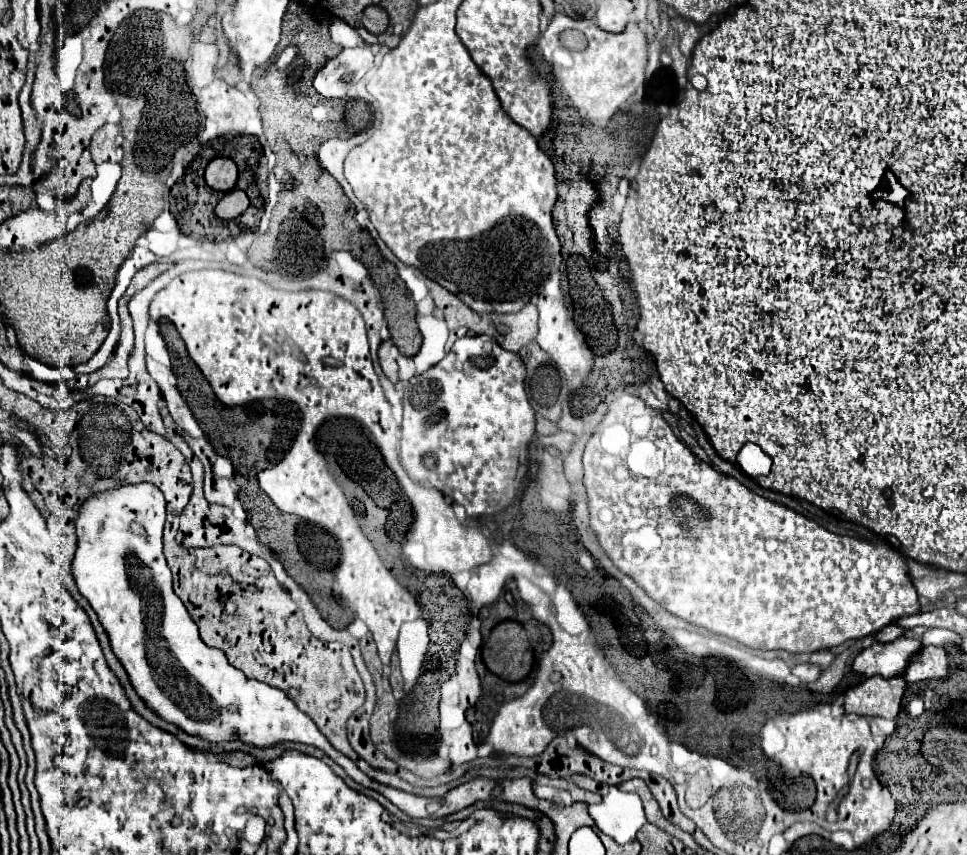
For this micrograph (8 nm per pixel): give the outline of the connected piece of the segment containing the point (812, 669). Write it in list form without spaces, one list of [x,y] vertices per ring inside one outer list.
[[[799,664],[791,672],[795,676],[799,676],[803,682],[815,682],[823,674],[823,668],[817,666],[817,664]]]

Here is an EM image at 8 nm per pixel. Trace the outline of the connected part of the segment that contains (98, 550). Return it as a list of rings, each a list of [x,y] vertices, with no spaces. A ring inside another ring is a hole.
[[[151,482],[123,484],[107,492],[97,492],[81,502],[75,518],[77,552],[71,564],[73,578],[79,592],[97,612],[115,656],[125,666],[131,684],[147,706],[167,722],[209,742],[239,738],[255,746],[273,746],[283,740],[313,744],[343,766],[355,782],[381,792],[405,814],[447,816],[473,804],[469,800],[473,790],[469,782],[449,790],[441,798],[427,798],[369,778],[357,770],[351,758],[345,758],[345,754],[331,746],[317,724],[283,690],[245,678],[235,666],[229,666],[225,652],[205,646],[199,638],[197,624],[173,592],[173,576],[163,554],[163,524],[165,496]]]

